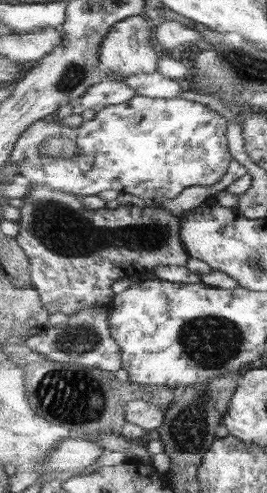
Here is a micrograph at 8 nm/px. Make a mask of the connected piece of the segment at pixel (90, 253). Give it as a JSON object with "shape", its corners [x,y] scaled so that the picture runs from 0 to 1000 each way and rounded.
{"shape":[[[116,373],[116,385],[105,396],[86,402],[90,412],[75,424],[75,444],[67,446],[75,469],[60,479],[60,489],[71,491],[71,499],[86,501],[94,513],[101,513],[109,531],[116,538],[116,570],[131,578],[131,584],[157,598],[161,617],[172,627],[187,631],[187,637],[210,633],[240,633],[243,637],[288,637],[315,625],[375,625],[404,623],[419,617],[423,606],[434,602],[434,592],[423,588],[423,574],[449,564],[479,558],[483,552],[506,550],[581,550],[596,540],[640,540],[640,542],[693,542],[715,517],[700,513],[697,499],[682,489],[682,475],[674,458],[682,456],[682,438],[640,434],[640,428],[618,426],[607,418],[566,420],[547,418],[524,422],[502,416],[449,416],[431,424],[382,422],[378,426],[341,426],[333,420],[318,420],[307,402],[296,396],[251,389],[206,385],[199,379]]]}

